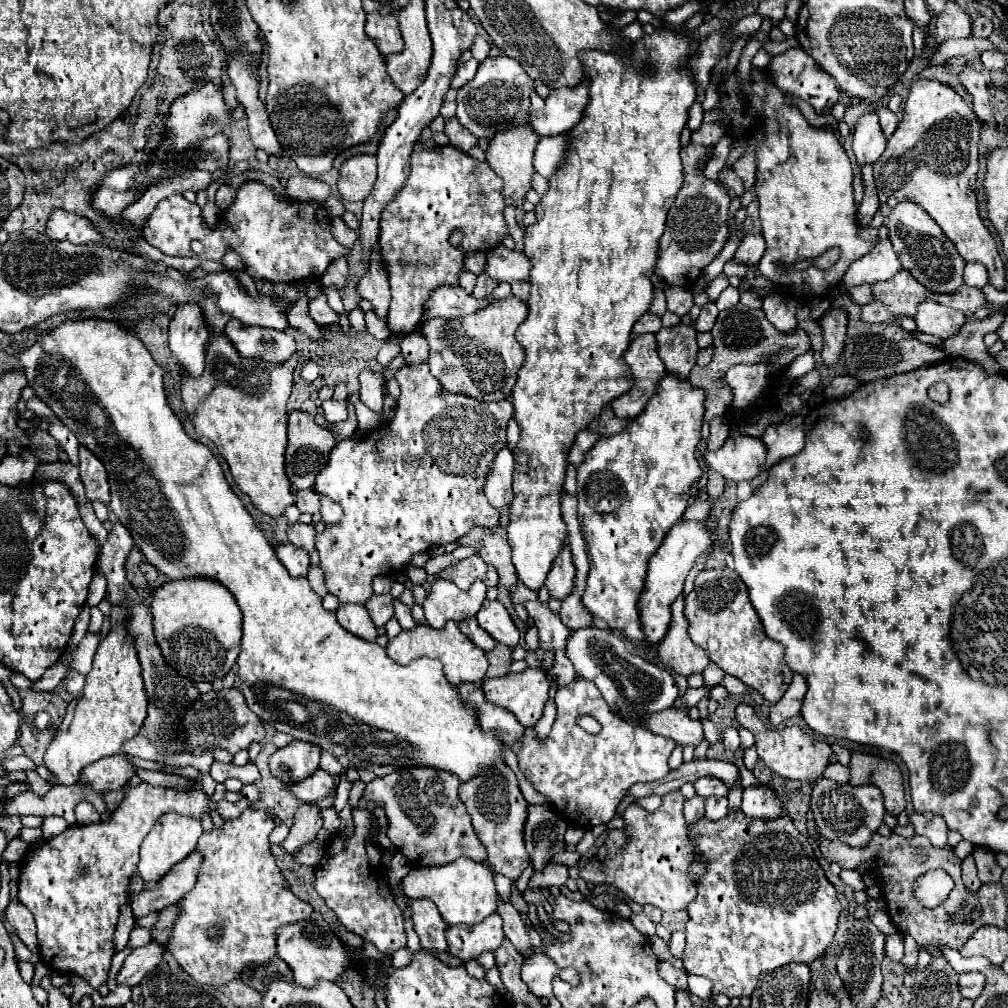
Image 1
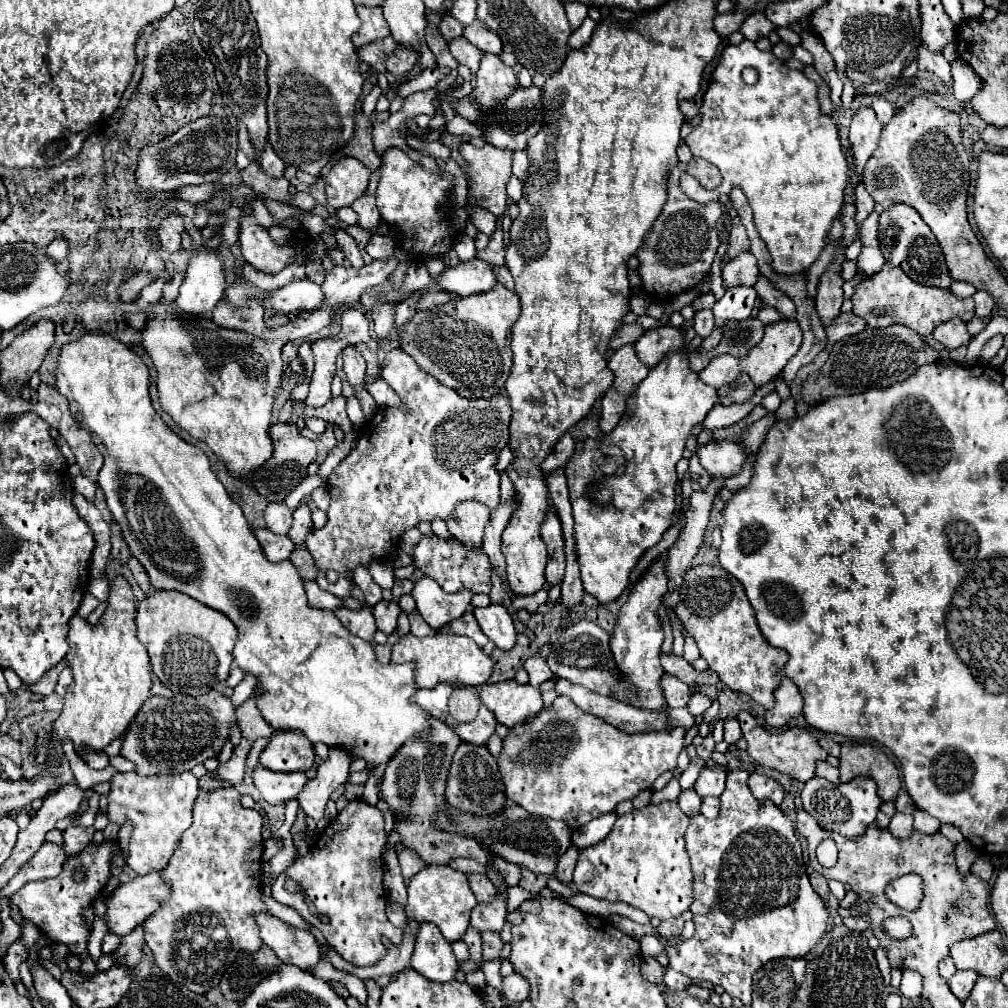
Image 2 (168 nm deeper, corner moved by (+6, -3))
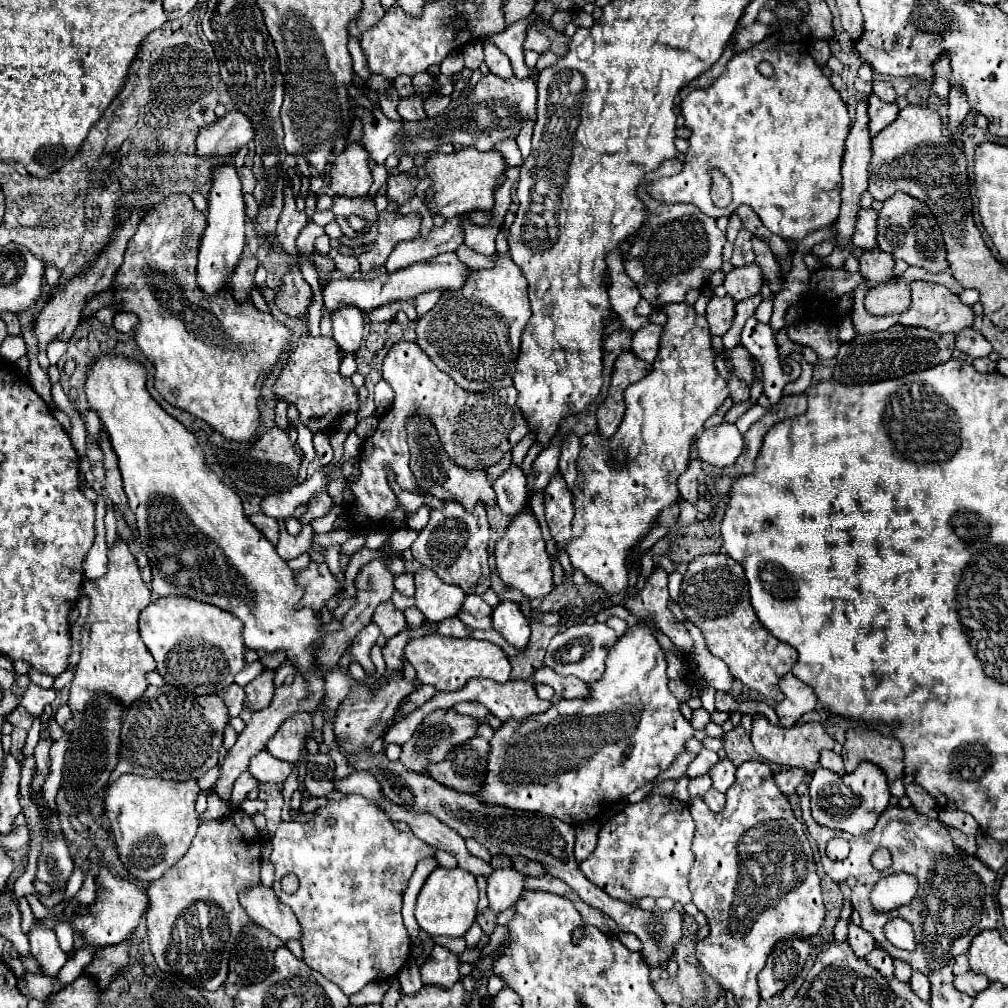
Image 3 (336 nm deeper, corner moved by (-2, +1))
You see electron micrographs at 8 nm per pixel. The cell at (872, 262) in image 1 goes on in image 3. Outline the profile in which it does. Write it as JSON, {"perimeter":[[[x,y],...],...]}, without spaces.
{"perimeter":[[[873,208],[859,210],[855,236],[853,236],[855,246],[859,246],[863,250],[875,250],[877,248],[877,218],[879,218],[879,214]]]}

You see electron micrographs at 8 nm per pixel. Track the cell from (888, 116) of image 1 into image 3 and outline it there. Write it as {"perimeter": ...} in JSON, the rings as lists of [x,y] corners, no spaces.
{"perimeter":[[[873,80],[873,94],[877,94],[883,102],[897,102],[895,88],[885,80]]]}

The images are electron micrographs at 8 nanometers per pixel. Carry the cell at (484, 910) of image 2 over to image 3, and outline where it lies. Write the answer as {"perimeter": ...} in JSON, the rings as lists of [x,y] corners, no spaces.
{"perimeter":[[[497,868],[487,878],[489,908],[499,914],[519,900],[523,892],[523,874],[515,868]]]}

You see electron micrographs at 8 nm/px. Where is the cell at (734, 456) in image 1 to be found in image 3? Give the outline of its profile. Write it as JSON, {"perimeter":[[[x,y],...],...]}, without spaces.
{"perimeter":[[[729,422],[703,430],[695,444],[699,450],[699,458],[717,468],[733,464],[737,456],[743,452],[743,436],[735,428],[735,424]]]}

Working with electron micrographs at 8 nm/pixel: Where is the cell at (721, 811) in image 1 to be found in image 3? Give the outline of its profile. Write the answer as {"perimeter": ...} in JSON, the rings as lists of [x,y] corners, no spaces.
{"perimeter":[[[713,788],[705,794],[703,800],[705,800],[705,804],[709,806],[711,812],[719,812],[719,810],[723,810],[723,806],[725,806],[725,794],[721,794],[721,792],[713,790]]]}

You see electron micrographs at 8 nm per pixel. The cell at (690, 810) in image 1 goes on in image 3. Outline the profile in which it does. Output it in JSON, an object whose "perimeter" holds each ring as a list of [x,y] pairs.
{"perimeter":[[[707,774],[699,776],[699,778],[693,778],[689,782],[689,794],[691,794],[691,798],[703,798],[709,788],[711,788],[711,778]]]}

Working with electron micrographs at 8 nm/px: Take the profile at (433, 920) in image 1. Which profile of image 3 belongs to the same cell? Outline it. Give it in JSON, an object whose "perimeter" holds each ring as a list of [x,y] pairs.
{"perimeter":[[[435,944],[431,954],[421,966],[421,980],[423,984],[439,984],[443,988],[453,986],[457,980],[461,980],[459,974],[459,956],[447,950],[445,946]]]}

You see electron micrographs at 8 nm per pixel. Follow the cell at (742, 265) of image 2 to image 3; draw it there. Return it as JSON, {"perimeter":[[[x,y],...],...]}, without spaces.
{"perimeter":[[[753,262],[753,264],[747,264],[747,266],[733,268],[733,270],[725,276],[723,286],[725,286],[727,294],[729,294],[733,300],[737,300],[737,302],[759,294],[761,286],[763,286],[763,276],[761,276],[759,264]]]}

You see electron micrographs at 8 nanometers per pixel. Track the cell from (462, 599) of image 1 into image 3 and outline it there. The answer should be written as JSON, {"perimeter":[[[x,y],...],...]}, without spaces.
{"perimeter":[[[429,568],[415,574],[415,606],[431,622],[441,622],[459,614],[467,594],[453,584],[445,584]]]}

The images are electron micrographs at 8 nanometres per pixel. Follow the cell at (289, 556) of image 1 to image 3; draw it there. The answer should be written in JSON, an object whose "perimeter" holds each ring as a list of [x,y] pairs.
{"perimeter":[[[259,512],[259,514],[249,516],[249,520],[251,520],[253,526],[257,526],[257,528],[265,534],[265,538],[267,538],[271,544],[277,544],[277,542],[279,542],[279,524],[277,524],[275,518],[265,516],[265,514]]]}

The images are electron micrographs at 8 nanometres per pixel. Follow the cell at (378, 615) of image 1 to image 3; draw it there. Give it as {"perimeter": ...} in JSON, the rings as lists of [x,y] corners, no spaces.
{"perimeter":[[[391,600],[381,602],[381,604],[375,608],[373,622],[381,628],[381,634],[383,634],[385,638],[391,638],[391,636],[399,634],[399,632],[407,626],[403,612],[397,610]]]}

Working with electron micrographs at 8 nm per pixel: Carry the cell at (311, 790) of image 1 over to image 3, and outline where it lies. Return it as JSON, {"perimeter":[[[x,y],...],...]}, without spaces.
{"perimeter":[[[267,750],[259,752],[249,764],[249,772],[259,782],[267,782],[267,784],[275,784],[275,786],[283,786],[293,770],[295,770],[295,766],[291,762],[277,760],[271,754],[267,754]]]}

